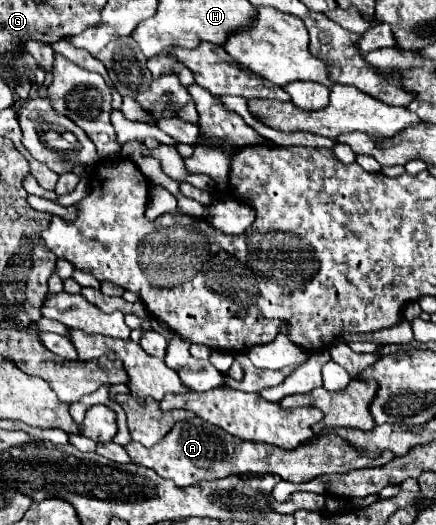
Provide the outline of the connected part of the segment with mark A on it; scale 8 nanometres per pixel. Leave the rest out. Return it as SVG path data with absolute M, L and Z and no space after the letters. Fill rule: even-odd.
M177 422L175 428L153 448L145 448L143 444L129 442L125 446L129 456L143 464L145 468L155 470L161 478L171 478L179 488L187 488L191 484L197 484L199 480L215 480L215 478L227 478L227 476L245 476L245 474L263 474L273 472L279 474L287 482L309 482L321 474L331 472L351 472L359 468L367 468L373 464L371 456L359 456L351 444L347 444L341 436L329 434L319 436L317 442L299 446L295 450L283 450L271 444L261 442L245 442L239 440L227 432L221 432L219 428L211 428L207 424L195 424L195 422Z

